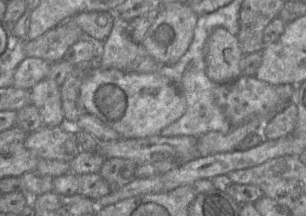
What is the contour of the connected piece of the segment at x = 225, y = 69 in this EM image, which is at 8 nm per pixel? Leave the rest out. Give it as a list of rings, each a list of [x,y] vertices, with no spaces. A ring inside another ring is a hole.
[[[223,27],[216,28],[206,45],[206,74],[216,84],[231,82],[242,75],[240,61],[244,56],[238,39]]]

